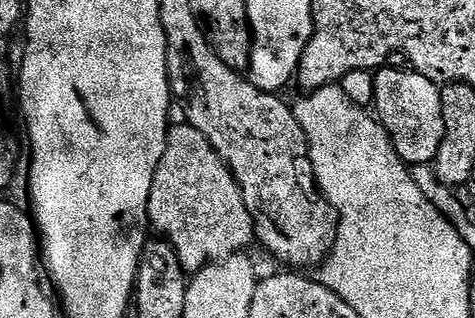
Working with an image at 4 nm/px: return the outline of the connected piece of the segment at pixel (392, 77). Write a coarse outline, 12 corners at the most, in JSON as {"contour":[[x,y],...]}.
{"contour":[[375,71],[375,117],[409,167],[442,148],[440,86]]}

